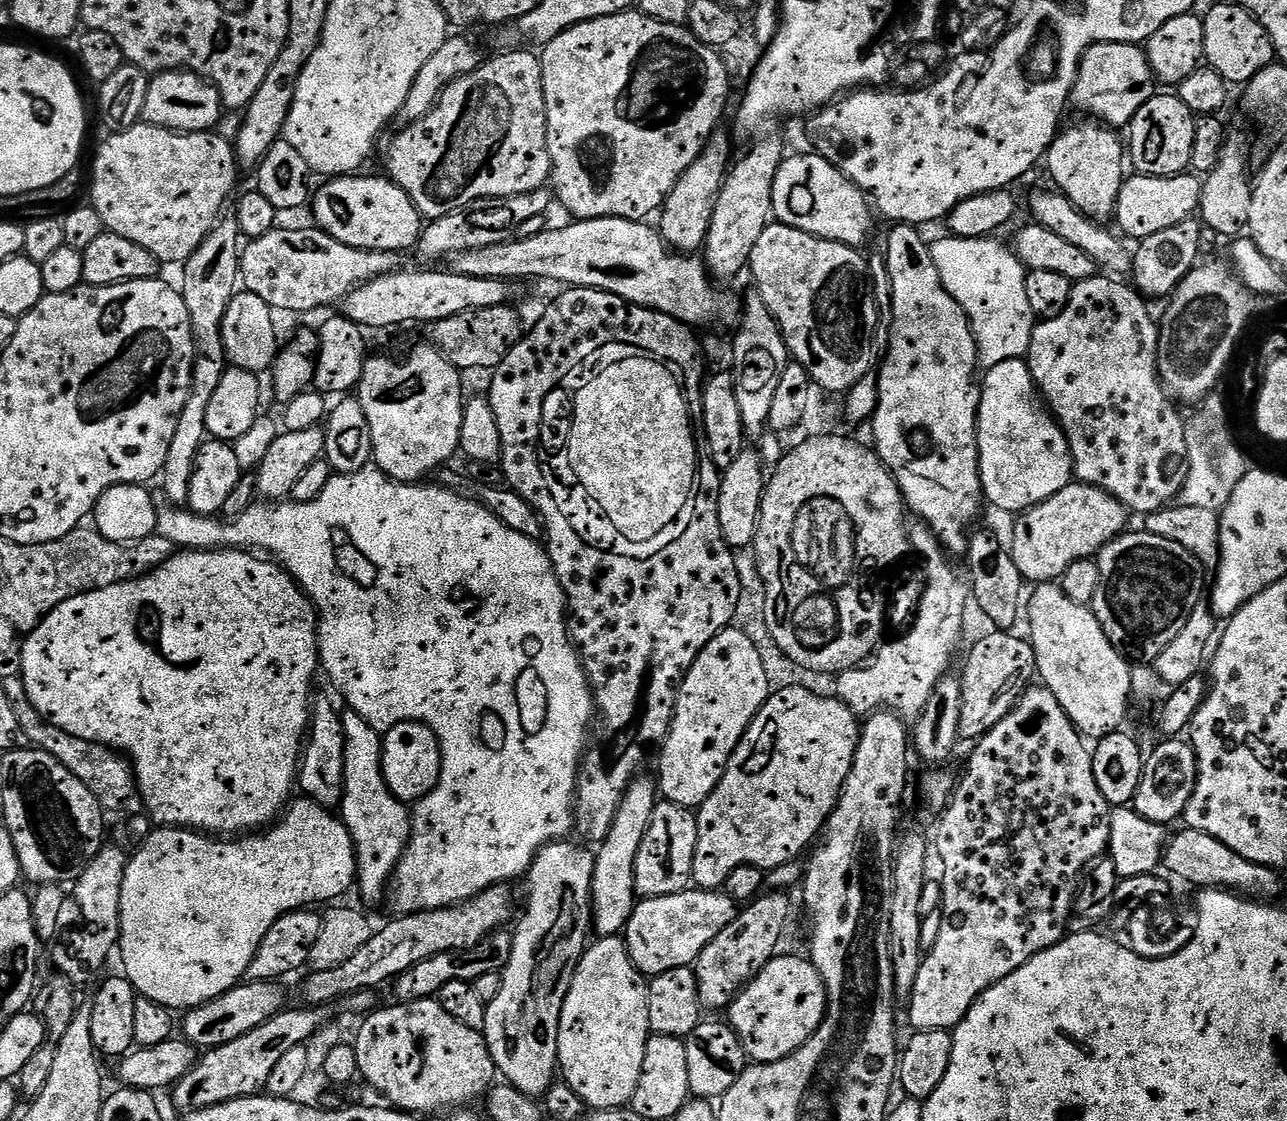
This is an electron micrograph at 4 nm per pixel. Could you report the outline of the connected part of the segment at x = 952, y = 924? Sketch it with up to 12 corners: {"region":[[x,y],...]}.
{"region":[[1032,686],[939,813],[907,1001],[955,1029],[1063,940],[1112,813]]}

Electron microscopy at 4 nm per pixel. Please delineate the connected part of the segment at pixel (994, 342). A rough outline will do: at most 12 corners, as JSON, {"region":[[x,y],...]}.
{"region":[[1000,238],[932,240],[978,364],[1027,357],[1038,317]]}

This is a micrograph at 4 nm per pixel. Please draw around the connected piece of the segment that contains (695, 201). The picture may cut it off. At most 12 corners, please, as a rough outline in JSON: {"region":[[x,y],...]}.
{"region":[[727,134],[678,178],[658,213],[669,248],[696,254],[730,171]]}

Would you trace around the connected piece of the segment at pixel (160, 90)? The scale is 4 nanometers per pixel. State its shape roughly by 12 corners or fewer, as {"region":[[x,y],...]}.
{"region":[[187,70],[149,79],[142,120],[172,132],[210,132],[226,109]]}

